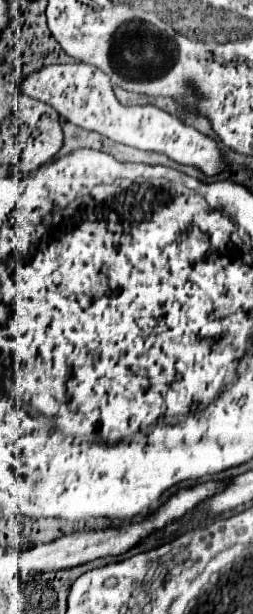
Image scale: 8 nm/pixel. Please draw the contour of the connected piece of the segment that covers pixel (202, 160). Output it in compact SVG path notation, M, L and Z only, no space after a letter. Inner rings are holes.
M69 63L69 65L49 65L39 73L29 75L19 86L19 94L29 95L51 105L59 115L63 115L73 125L97 131L109 137L115 143L123 143L129 147L157 151L169 155L179 165L191 165L199 169L205 177L215 177L227 169L227 161L215 139L201 135L193 127L183 125L175 115L161 111L153 105L143 107L125 107L117 101L111 89L109 75L101 69L87 63Z

